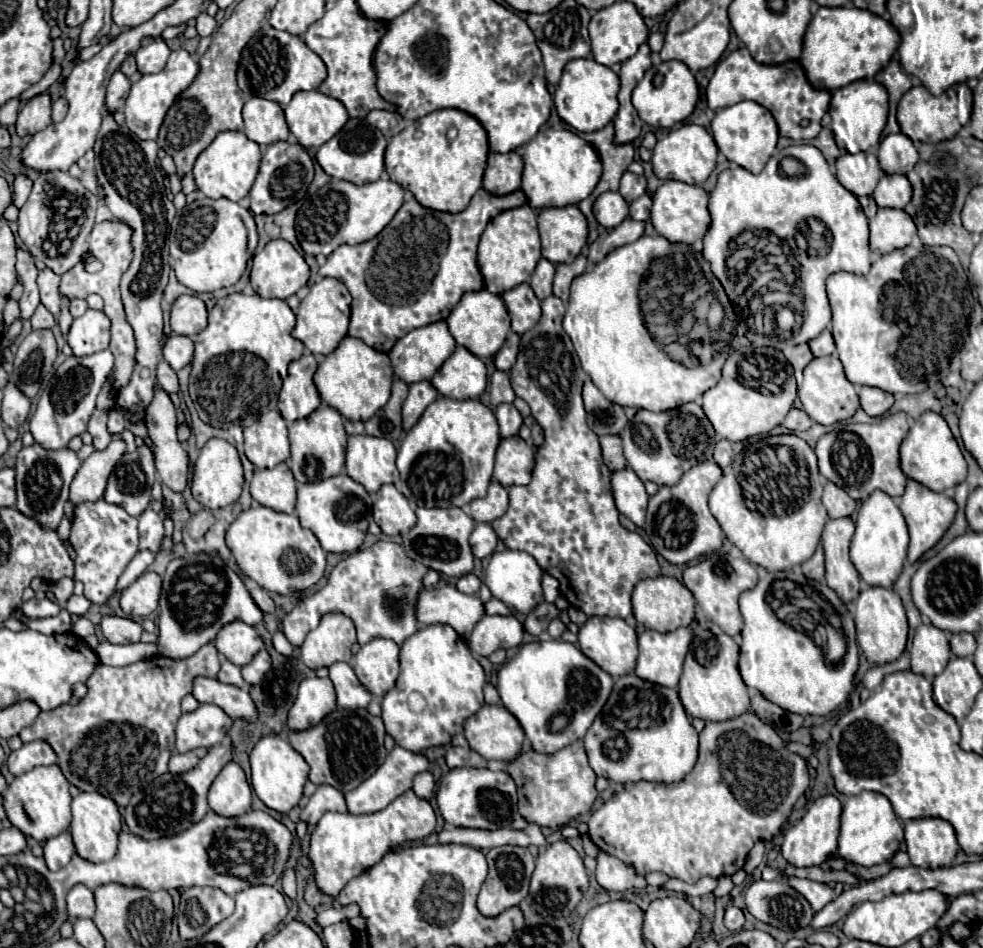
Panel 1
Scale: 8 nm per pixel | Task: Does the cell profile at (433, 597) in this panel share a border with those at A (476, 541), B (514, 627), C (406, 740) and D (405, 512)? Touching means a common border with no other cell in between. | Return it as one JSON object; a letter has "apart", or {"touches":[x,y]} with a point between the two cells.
{"A":"apart","B":{"touches":[474,625]},"C":{"touches":[447,625]},"D":"apart"}

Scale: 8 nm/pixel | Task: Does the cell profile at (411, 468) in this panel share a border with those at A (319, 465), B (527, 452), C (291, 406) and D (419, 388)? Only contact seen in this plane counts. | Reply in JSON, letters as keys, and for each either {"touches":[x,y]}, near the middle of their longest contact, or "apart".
{"A":"apart","B":{"touches":[494,458]},"C":"apart","D":{"touches":[422,413]}}

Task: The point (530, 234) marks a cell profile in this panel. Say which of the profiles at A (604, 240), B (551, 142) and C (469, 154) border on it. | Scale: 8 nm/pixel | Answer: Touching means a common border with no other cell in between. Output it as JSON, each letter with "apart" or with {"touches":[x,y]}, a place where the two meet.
{"A":"apart","B":{"touches":[531,207]},"C":"apart"}

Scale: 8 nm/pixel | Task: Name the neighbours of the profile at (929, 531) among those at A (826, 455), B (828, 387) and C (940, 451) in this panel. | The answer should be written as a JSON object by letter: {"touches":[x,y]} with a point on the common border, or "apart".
{"A":{"touches":[904,490]},"B":"apart","C":{"touches":[925,486]}}

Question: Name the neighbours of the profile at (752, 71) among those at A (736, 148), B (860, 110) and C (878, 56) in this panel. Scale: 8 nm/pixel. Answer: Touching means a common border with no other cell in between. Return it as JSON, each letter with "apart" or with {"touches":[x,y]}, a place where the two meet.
{"A":{"touches":[759,105]},"B":{"touches":[829,102]},"C":{"touches":[809,81]}}

